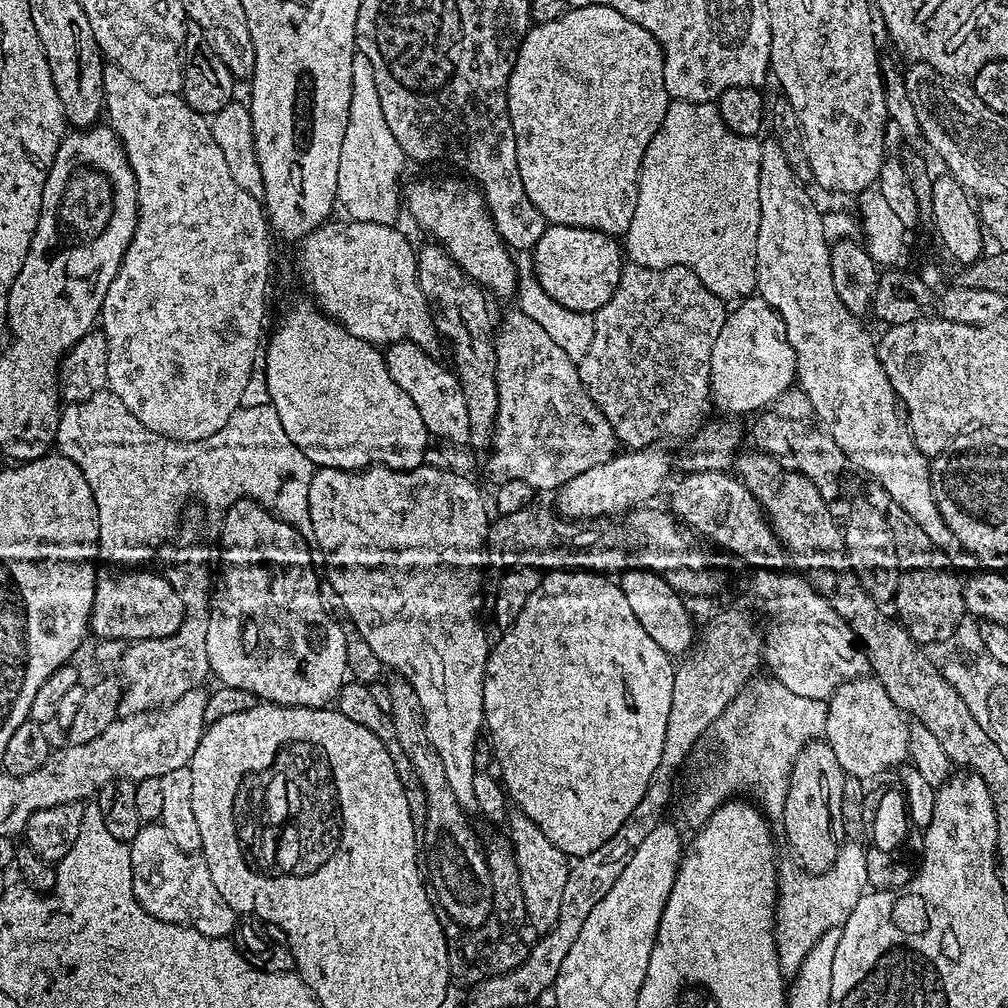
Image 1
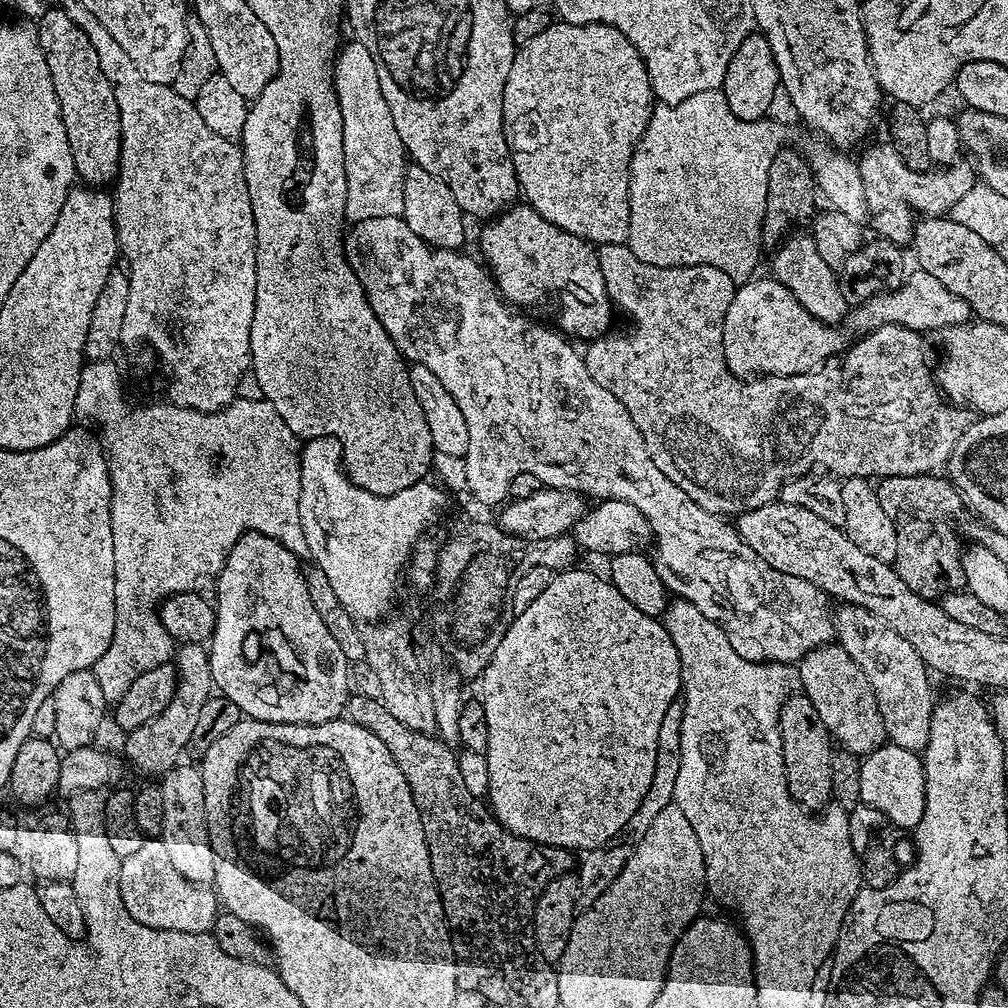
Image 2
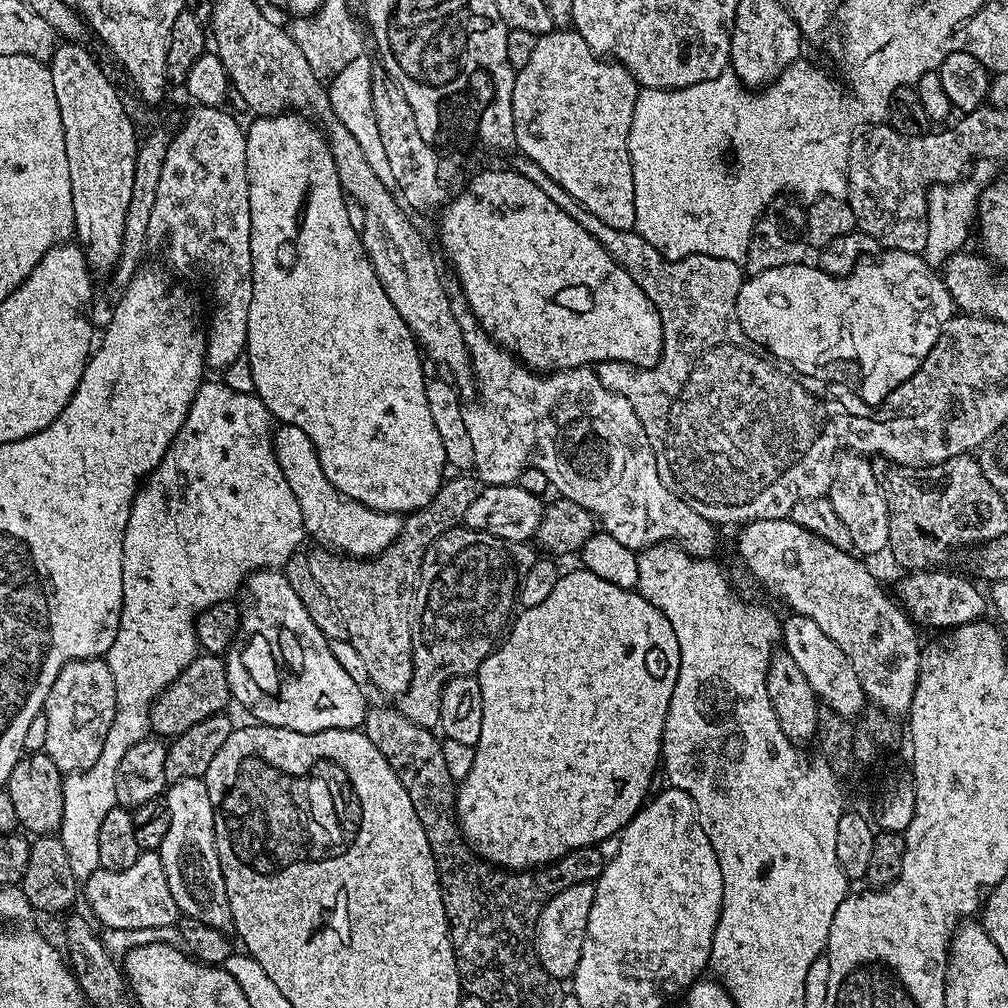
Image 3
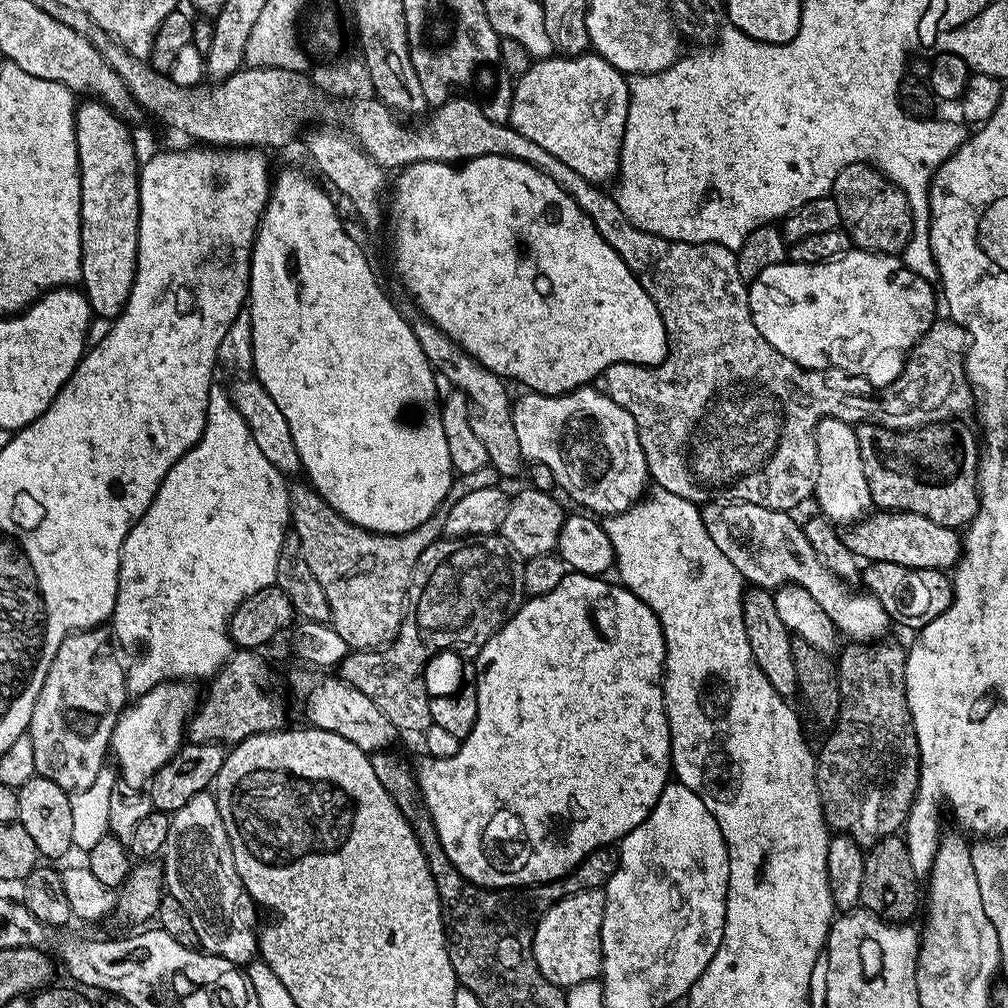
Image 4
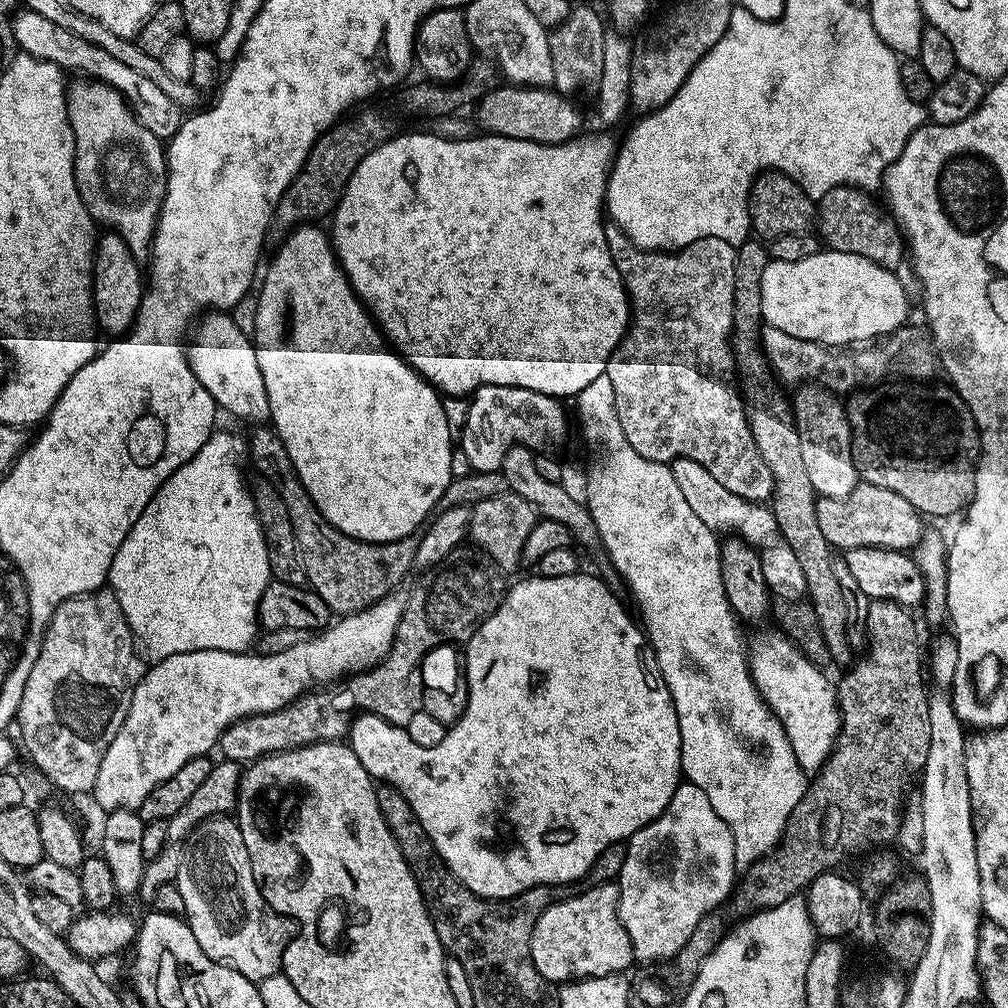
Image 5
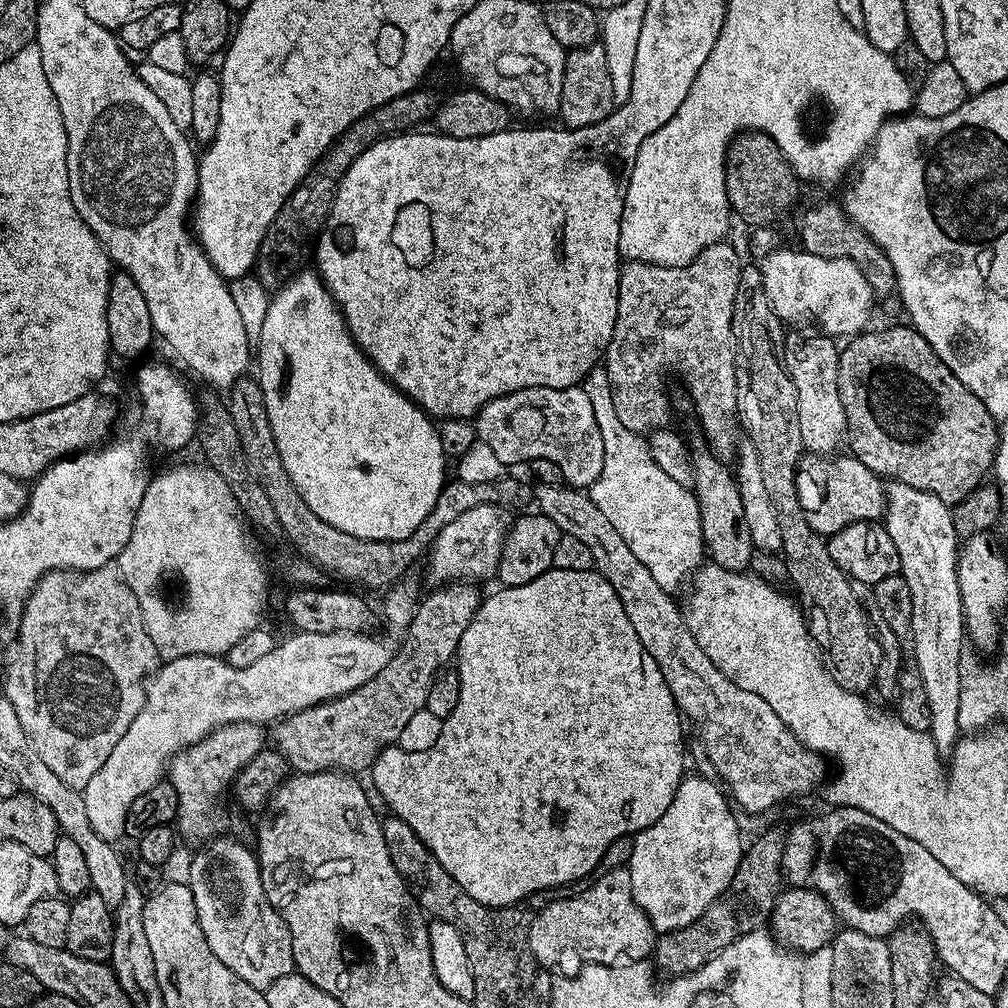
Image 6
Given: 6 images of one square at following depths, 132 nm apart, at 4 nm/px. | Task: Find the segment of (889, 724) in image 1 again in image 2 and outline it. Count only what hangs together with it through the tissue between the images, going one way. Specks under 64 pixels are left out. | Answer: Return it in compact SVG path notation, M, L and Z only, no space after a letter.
M839 643L825 644L805 654L798 664L798 684L810 702L814 702L818 718L826 722L826 730L843 751L863 758L885 743L884 723L874 690L866 674L862 674L854 658L850 658L850 654L846 654Z

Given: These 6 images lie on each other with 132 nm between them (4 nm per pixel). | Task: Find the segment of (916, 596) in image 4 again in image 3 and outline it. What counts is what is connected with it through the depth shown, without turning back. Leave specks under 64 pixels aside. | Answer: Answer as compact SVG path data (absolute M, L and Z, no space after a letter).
M912 570L900 580L899 603L917 625L951 630L963 624L973 624L985 615L986 596L979 592L967 575L944 570Z

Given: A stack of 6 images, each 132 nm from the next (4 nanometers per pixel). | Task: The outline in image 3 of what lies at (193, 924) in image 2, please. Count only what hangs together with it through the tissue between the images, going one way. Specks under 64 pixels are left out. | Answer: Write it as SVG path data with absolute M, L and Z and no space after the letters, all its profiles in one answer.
M156 850L141 851L134 866L126 866L126 870L100 867L94 870L94 874L83 877L82 900L88 903L89 910L96 915L95 923L105 924L108 930L171 929L178 920L174 894L170 894L170 882L166 882L166 870Z

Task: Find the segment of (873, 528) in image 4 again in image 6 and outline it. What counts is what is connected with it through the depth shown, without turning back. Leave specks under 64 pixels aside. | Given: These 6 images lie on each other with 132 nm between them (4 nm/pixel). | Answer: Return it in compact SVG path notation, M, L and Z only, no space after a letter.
M804 454L796 467L798 502L802 502L806 522L825 538L854 522L879 521L886 507L886 486L881 477L862 466L856 456L840 455Z

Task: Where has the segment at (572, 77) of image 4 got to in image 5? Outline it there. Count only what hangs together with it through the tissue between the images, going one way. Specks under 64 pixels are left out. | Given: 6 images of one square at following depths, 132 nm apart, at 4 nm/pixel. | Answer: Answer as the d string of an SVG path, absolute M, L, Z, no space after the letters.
M501 86L480 99L475 109L475 123L481 124L485 133L506 138L529 140L539 144L565 144L581 131L580 112L567 95L551 87Z

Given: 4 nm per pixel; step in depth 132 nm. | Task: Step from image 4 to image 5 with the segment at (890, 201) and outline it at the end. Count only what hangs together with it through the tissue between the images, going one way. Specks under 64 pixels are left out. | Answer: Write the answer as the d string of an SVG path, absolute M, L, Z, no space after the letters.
M843 184L830 190L818 201L818 235L831 251L858 254L870 262L878 262L878 266L895 269L906 260L906 241L895 220L883 207L880 208L871 200L869 193L863 188L854 188L851 184Z

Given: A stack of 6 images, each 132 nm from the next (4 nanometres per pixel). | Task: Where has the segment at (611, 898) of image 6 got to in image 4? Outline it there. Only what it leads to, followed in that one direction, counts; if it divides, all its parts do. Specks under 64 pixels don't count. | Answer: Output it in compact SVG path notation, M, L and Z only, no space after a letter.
M603 888L582 890L578 894L562 897L540 917L532 949L538 962L538 970L542 970L542 974L551 984L557 984L559 988L567 990L600 976L600 935L605 906Z

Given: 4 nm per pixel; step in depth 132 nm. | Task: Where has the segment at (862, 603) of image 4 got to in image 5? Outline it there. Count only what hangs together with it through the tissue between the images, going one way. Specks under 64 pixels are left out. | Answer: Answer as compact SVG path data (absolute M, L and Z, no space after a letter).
M679 456L672 461L670 467L674 482L678 482L678 490L682 490L687 504L693 508L694 514L698 514L698 518L702 518L702 522L706 522L706 526L710 526L712 532L735 534L760 550L777 539L778 529L771 507L744 500L738 494L730 494L730 490L726 490L726 486L722 486L722 482L718 482L718 478L706 470L706 466L698 466L698 462L690 458Z

